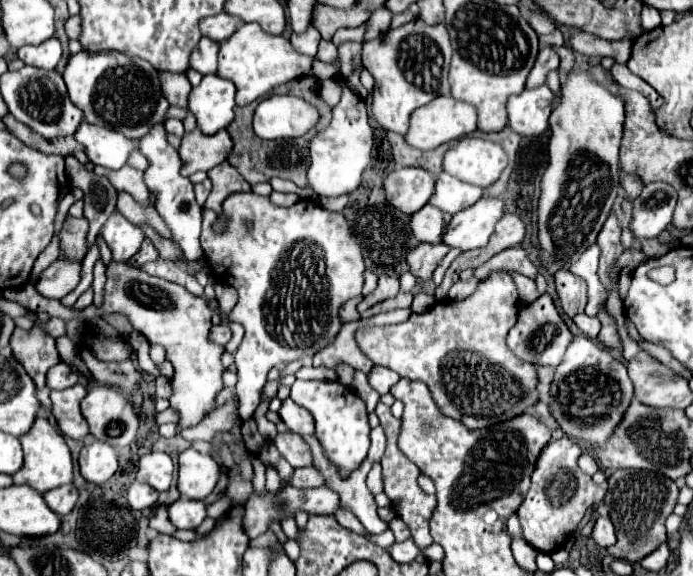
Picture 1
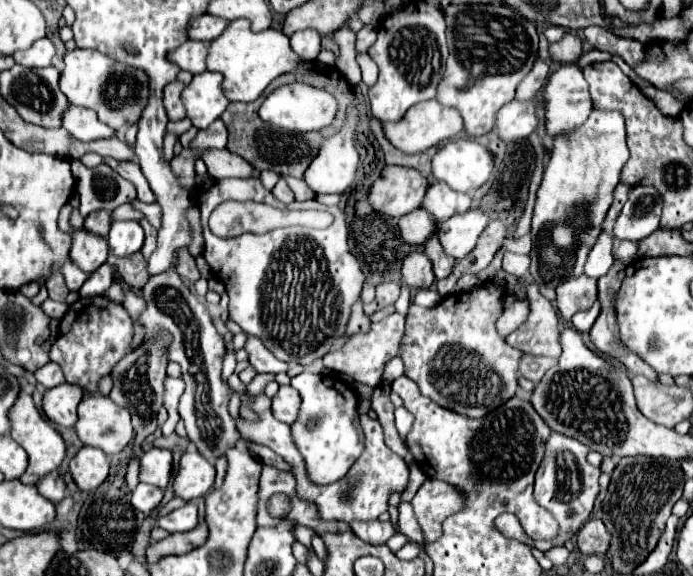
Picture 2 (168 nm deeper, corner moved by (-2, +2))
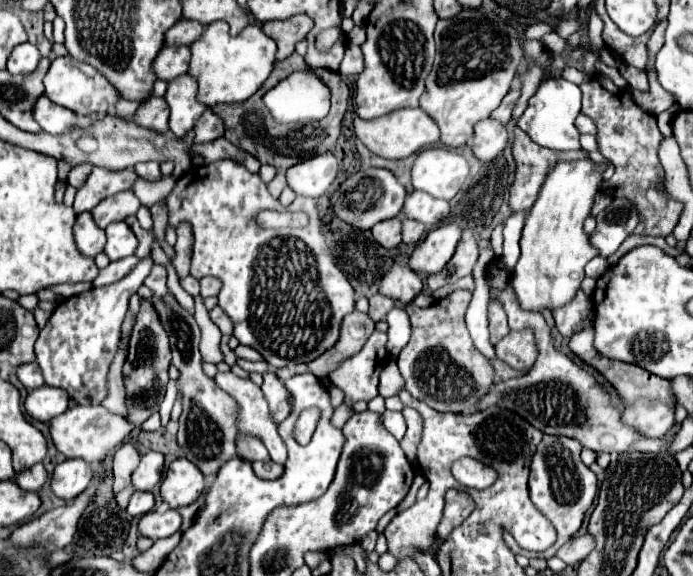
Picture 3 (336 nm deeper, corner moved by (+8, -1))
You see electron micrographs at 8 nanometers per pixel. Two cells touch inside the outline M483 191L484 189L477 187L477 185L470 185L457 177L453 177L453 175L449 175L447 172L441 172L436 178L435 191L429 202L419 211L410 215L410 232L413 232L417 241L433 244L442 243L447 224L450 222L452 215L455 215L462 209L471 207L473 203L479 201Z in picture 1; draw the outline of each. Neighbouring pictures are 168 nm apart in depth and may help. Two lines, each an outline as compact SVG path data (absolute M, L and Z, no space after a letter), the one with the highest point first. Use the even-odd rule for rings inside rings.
M441 172L436 178L435 191L428 203L452 216L479 201L483 191L477 185L470 185L447 172Z
M428 202L410 217L410 232L413 232L417 241L433 244L442 243L447 224L452 218Z

